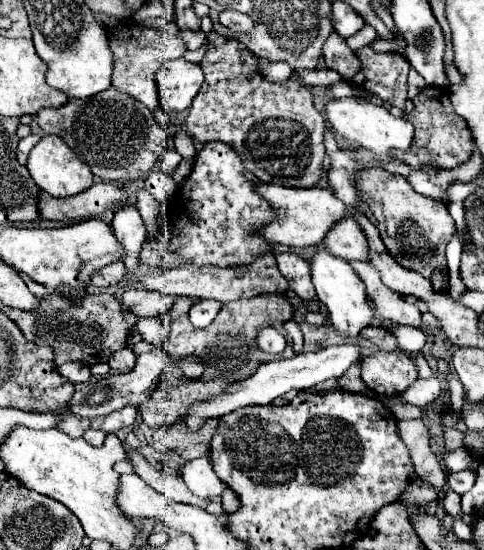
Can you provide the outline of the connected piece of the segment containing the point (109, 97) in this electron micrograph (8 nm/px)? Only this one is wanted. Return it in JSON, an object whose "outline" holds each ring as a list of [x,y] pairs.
{"outline":[[[112,86],[86,100],[70,100],[60,108],[40,110],[36,120],[46,134],[60,136],[100,180],[130,182],[144,178],[166,150],[168,134],[156,122],[154,114],[144,104]]]}

